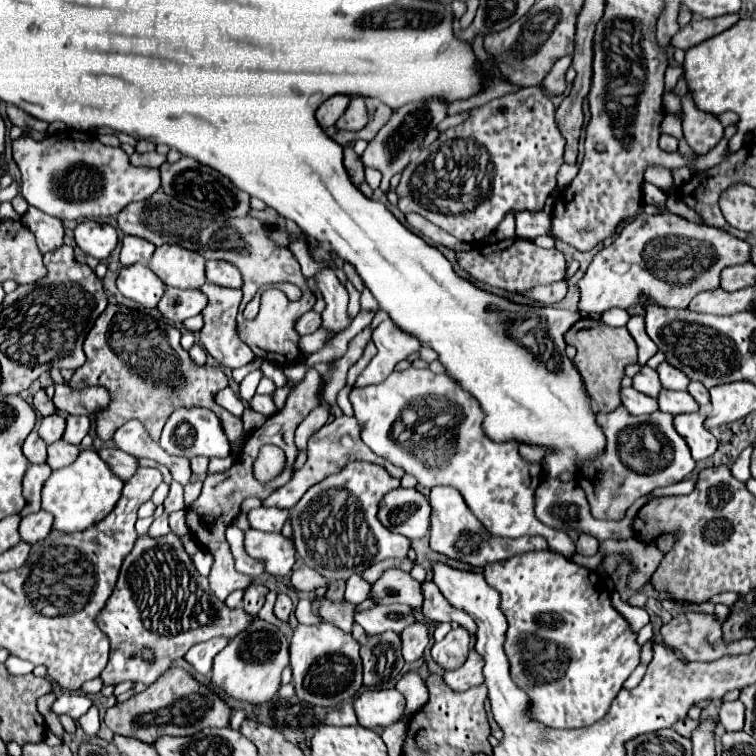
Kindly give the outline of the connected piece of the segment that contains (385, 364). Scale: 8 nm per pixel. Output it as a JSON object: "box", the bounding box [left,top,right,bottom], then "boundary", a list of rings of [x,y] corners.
{"box":[356,320,422,388],"boundary":[[[390,320],[382,322],[382,324],[372,332],[372,340],[374,340],[374,344],[376,344],[376,348],[378,348],[378,354],[372,358],[372,362],[370,362],[370,364],[364,368],[364,372],[358,376],[356,388],[384,382],[400,360],[404,360],[404,358],[406,358],[408,354],[412,354],[412,352],[418,352],[420,346],[422,346],[414,336],[404,334],[404,332],[402,332],[398,326],[394,326],[394,322],[390,322]]]}

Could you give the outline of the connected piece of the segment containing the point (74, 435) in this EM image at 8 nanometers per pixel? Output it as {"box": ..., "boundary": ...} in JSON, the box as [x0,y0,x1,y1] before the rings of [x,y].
{"box":[64,416,90,444],"boundary":[[[68,416],[66,420],[66,432],[64,432],[64,440],[68,444],[80,444],[82,438],[88,434],[90,430],[90,418],[88,416]]]}

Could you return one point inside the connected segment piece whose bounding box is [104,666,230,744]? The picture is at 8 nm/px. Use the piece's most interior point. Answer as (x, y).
(175, 704)

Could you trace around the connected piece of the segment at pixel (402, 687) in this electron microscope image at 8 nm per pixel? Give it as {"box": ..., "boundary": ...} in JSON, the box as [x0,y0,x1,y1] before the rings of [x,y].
{"box":[396,672,430,720],"boundary":[[[416,672],[404,674],[404,676],[398,680],[396,690],[400,690],[400,692],[404,694],[404,698],[406,698],[406,710],[404,710],[402,720],[406,720],[408,714],[418,712],[418,710],[428,702],[428,698],[430,698],[424,680],[422,680]]]}

